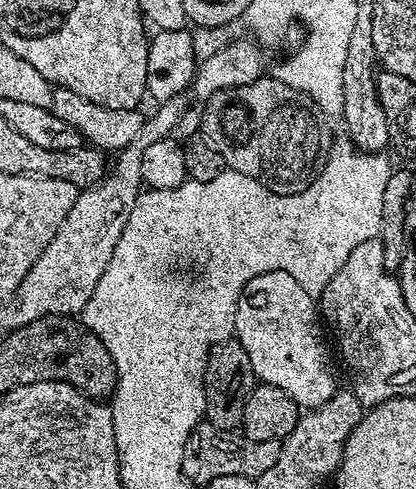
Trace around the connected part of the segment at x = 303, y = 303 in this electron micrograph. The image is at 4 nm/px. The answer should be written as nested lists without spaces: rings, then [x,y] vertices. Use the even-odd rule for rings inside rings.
[[[269,270],[257,274],[257,278],[243,287],[243,295],[235,308],[234,339],[245,346],[256,381],[285,390],[303,410],[321,407],[337,391],[323,332],[325,336],[316,297],[309,295],[293,274]]]

